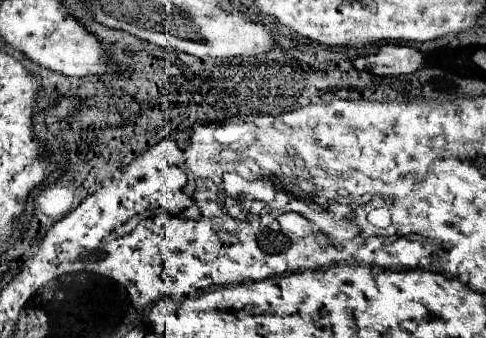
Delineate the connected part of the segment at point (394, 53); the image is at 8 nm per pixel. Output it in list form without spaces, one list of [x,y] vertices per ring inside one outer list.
[[[383,45],[373,55],[357,55],[351,59],[355,69],[369,71],[375,75],[403,75],[403,73],[415,73],[423,67],[425,57],[413,47],[405,45]]]

